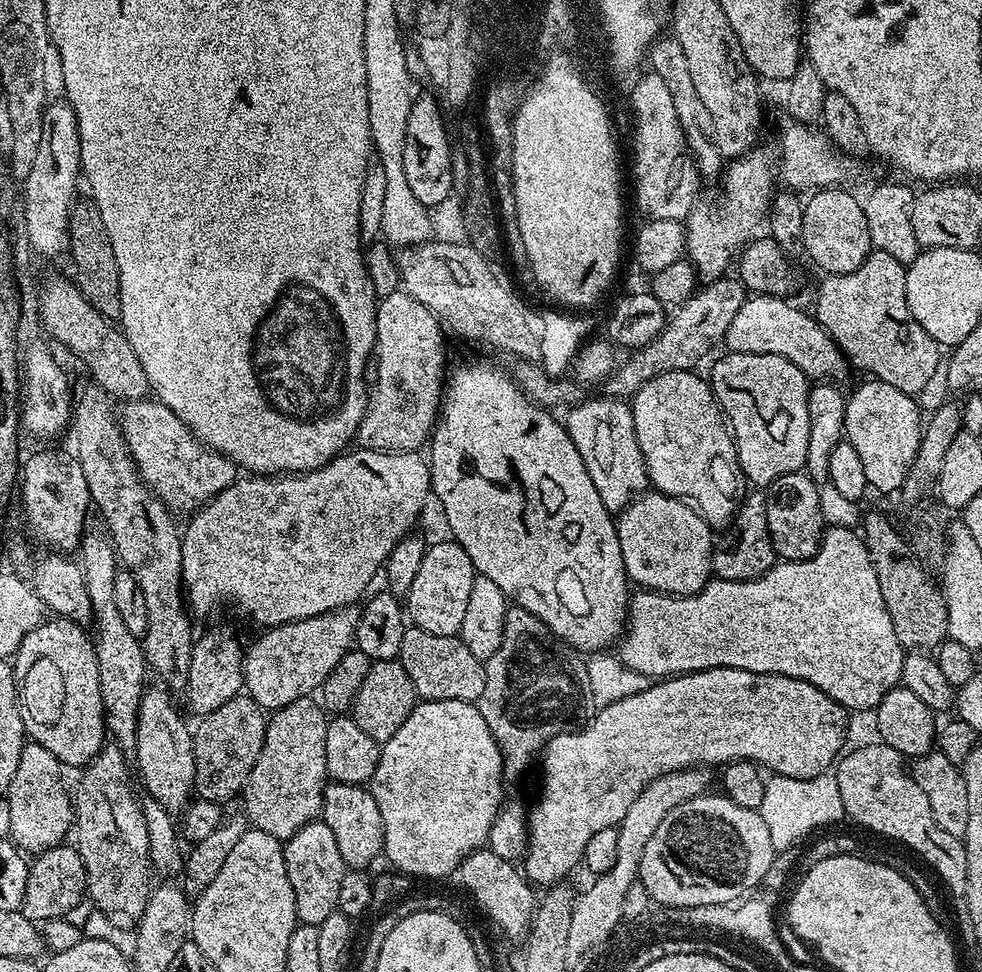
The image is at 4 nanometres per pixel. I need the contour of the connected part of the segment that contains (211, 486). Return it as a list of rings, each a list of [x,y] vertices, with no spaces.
[[[130,400],[123,408],[122,435],[136,463],[136,473],[145,488],[157,496],[170,513],[195,513],[237,480],[237,464],[200,443],[182,420],[159,400]]]

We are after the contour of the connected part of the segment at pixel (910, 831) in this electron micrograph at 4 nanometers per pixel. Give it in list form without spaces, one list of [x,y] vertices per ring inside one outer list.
[[[883,742],[875,743],[864,744],[854,749],[849,756],[841,755],[835,765],[834,775],[838,782],[838,794],[842,794],[845,817],[917,852],[956,898],[963,897],[966,890],[966,850],[963,839],[946,834],[946,830],[934,822],[934,810],[930,810],[930,802],[922,786],[914,782],[911,771],[906,767],[905,757]]]

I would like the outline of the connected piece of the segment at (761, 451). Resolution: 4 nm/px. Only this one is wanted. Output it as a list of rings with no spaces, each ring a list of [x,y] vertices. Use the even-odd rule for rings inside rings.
[[[728,352],[712,368],[710,375],[712,393],[715,394],[716,400],[720,404],[720,410],[724,414],[724,419],[731,431],[732,440],[736,444],[736,453],[740,468],[744,471],[744,479],[752,486],[767,486],[773,484],[778,478],[782,478],[791,472],[799,472],[804,468],[806,462],[806,449],[810,443],[810,410],[808,409],[808,389],[810,387],[809,377],[805,376],[794,362],[782,358],[778,354],[746,354],[745,352]]]

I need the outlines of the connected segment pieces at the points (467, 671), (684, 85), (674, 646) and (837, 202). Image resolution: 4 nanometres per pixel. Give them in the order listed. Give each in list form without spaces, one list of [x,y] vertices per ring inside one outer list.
[[[405,627],[398,659],[406,674],[410,674],[410,682],[414,682],[414,690],[421,701],[457,700],[470,704],[479,701],[482,689],[486,687],[485,661],[474,658],[474,653],[467,648],[466,642],[460,640],[459,635],[426,634],[426,630],[421,628]]]
[[[674,36],[659,37],[654,41],[648,51],[648,62],[651,71],[666,82],[666,87],[670,90],[670,98],[674,101],[674,111],[678,114],[678,122],[684,131],[684,137],[688,143],[688,149],[692,151],[692,160],[696,164],[701,177],[719,177],[725,167],[725,157],[721,156],[718,146],[714,143],[714,122],[710,118],[710,113],[706,110],[706,105],[702,102],[694,82],[690,79],[690,70],[687,69],[686,56],[682,51],[681,44]]]
[[[829,527],[824,533],[822,542],[820,543],[820,549],[818,554],[814,554],[809,560],[785,560],[778,562],[772,567],[770,572],[762,574],[758,578],[753,580],[743,580],[742,582],[734,582],[733,580],[718,580],[711,579],[702,591],[694,593],[692,596],[667,596],[665,592],[649,592],[647,590],[636,590],[631,593],[628,601],[628,622],[624,629],[623,636],[618,641],[618,649],[620,648],[620,658],[618,654],[618,660],[625,664],[632,672],[641,672],[644,676],[652,676],[648,678],[667,678],[670,676],[679,676],[686,672],[701,672],[707,668],[737,668],[738,670],[750,670],[751,672],[757,672],[758,674],[782,674],[783,676],[789,676],[790,678],[798,678],[799,680],[805,680],[810,682],[814,686],[818,686],[818,690],[822,690],[830,698],[834,698],[834,702],[838,702],[846,710],[853,710],[852,708],[868,708],[868,710],[874,710],[882,702],[882,698],[886,698],[886,694],[890,694],[892,688],[897,687],[901,683],[900,675],[902,674],[902,662],[906,655],[906,649],[904,649],[898,642],[898,634],[894,634],[894,622],[890,622],[890,613],[886,610],[886,602],[882,602],[882,586],[878,586],[878,574],[874,570],[874,562],[872,561],[872,555],[868,553],[868,547],[864,545],[863,535],[859,531],[851,532],[848,528],[832,528]]]
[[[837,186],[834,188],[821,188],[811,193],[812,197],[807,197],[804,200],[804,213],[802,214],[802,242],[804,243],[804,251],[807,259],[812,259],[818,267],[821,268],[821,273],[829,276],[841,276],[842,274],[850,274],[850,270],[858,270],[858,266],[862,266],[862,262],[866,262],[866,258],[873,252],[873,246],[870,242],[870,230],[866,226],[866,214],[864,213],[863,203],[859,199],[855,200],[848,192],[843,192],[843,187]]]

